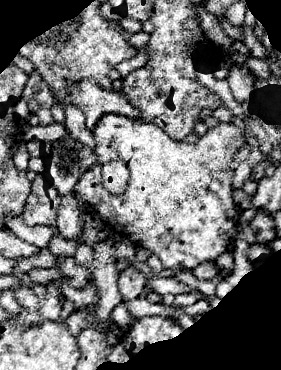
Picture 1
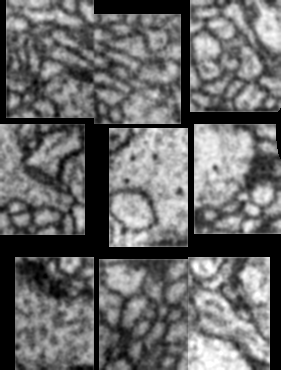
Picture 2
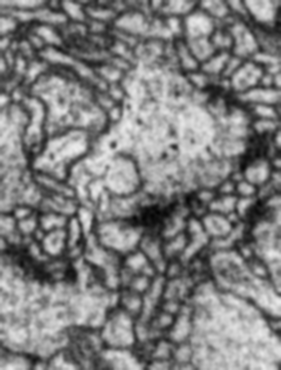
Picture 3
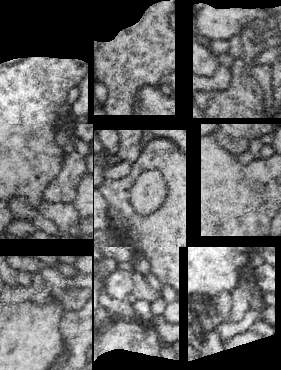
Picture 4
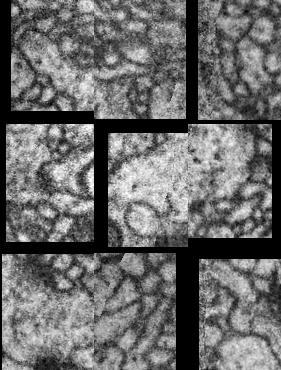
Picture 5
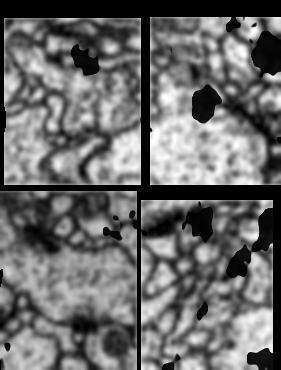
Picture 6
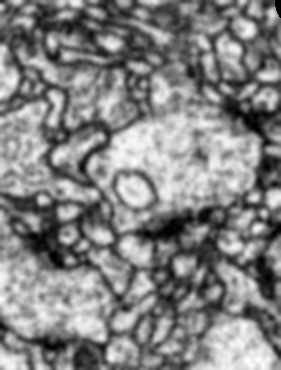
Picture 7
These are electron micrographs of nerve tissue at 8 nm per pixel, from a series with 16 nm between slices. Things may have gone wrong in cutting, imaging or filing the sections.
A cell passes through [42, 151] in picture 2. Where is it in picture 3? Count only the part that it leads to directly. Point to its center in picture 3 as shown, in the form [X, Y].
[59, 152]

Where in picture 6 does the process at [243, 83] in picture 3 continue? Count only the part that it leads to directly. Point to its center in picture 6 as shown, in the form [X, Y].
[273, 100]

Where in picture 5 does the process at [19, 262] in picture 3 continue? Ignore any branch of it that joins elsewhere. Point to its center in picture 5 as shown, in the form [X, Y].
[35, 325]

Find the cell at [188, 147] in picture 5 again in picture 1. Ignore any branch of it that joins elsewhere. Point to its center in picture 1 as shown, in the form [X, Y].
[177, 205]

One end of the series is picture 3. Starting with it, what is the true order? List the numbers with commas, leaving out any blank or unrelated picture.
3, 2, 4, 7, 6, 5, 1

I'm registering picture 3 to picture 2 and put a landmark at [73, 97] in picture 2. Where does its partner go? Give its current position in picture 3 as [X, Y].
[60, 96]

